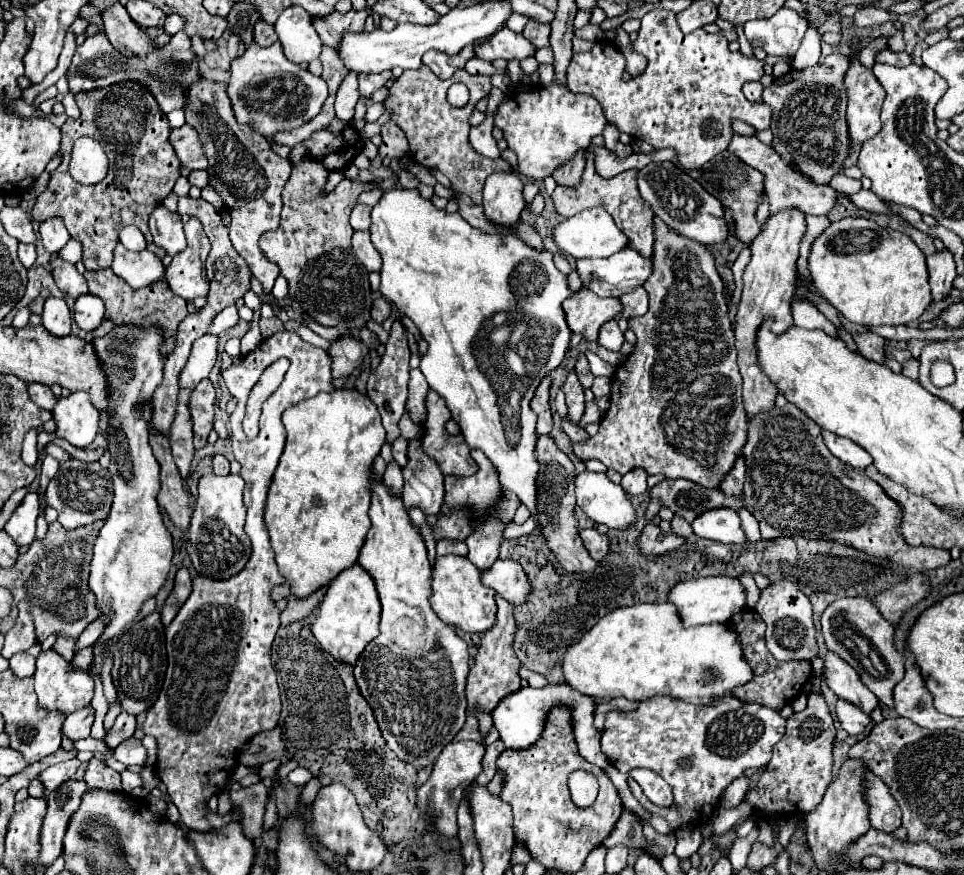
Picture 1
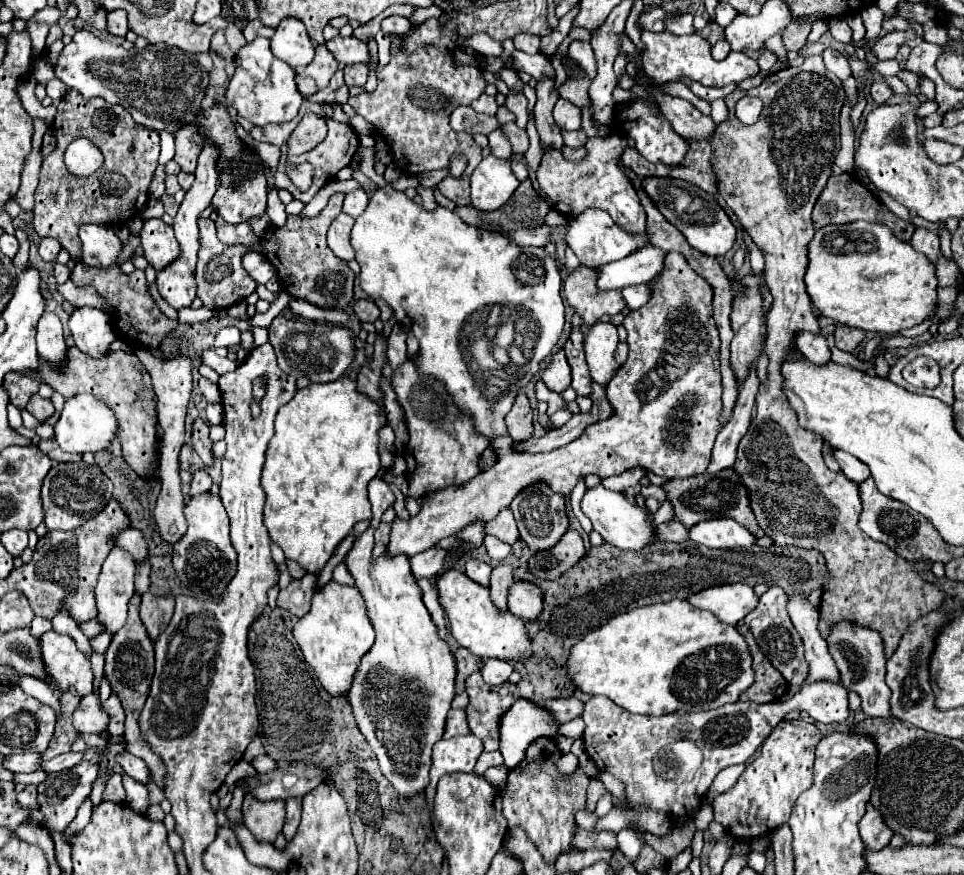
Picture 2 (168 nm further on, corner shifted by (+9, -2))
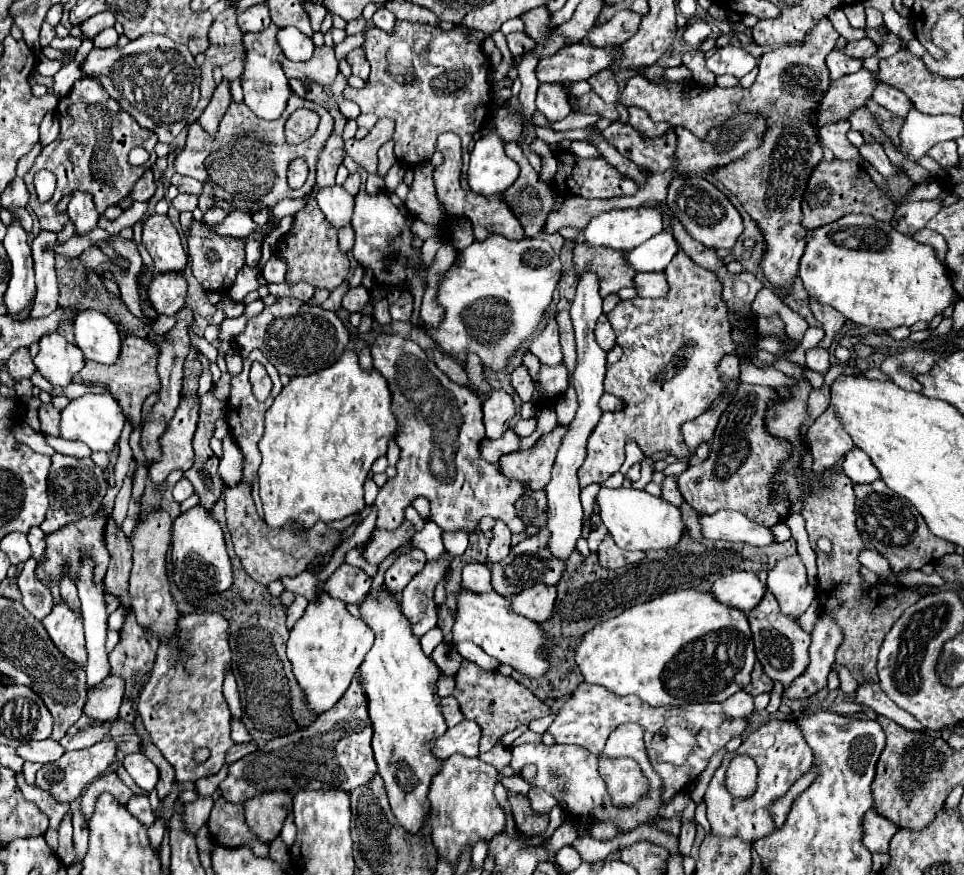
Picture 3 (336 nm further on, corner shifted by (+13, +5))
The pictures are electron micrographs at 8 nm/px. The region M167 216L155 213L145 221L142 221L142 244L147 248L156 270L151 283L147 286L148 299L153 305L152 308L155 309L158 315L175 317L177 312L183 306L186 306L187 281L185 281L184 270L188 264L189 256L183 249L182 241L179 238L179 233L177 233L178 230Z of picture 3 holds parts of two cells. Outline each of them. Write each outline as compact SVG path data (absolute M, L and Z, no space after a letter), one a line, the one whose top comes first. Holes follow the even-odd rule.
M151 215L143 220L142 244L153 260L156 273L184 273L189 258L179 238L178 230L168 215Z
M156 273L147 288L148 299L158 315L175 317L186 306L187 281L184 273Z

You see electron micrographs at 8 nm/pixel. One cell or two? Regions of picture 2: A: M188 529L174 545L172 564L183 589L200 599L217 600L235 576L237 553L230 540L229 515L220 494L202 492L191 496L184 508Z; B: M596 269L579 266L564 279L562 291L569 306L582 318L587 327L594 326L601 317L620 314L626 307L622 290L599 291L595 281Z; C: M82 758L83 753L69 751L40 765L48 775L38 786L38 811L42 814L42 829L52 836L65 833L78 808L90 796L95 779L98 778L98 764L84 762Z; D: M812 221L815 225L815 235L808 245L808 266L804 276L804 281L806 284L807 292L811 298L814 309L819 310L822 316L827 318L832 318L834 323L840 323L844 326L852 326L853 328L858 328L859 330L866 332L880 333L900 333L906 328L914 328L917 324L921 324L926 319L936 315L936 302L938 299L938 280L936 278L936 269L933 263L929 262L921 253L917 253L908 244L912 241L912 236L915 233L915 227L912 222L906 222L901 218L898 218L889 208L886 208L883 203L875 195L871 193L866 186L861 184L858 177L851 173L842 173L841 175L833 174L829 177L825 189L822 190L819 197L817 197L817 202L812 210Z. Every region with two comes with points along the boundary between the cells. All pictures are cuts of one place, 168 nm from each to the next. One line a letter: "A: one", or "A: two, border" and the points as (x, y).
A: one
B: one
C: two, border (81, 760), (68, 769), (60, 772), (51, 772), (48, 775)
D: two, border (816, 229), (828, 223), (847, 223), (862, 219), (885, 225), (901, 240), (908, 242)

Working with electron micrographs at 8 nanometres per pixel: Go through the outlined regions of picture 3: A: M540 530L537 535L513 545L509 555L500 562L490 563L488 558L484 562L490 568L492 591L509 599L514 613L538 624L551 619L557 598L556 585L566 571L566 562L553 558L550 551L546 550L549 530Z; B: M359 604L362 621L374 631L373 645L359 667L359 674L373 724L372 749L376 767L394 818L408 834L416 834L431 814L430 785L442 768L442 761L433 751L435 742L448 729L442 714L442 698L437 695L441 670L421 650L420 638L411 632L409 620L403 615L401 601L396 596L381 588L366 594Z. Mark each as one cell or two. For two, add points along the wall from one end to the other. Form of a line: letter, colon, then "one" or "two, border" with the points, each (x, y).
A: two, border (555, 586), (538, 583), (524, 588), (509, 599)
B: one

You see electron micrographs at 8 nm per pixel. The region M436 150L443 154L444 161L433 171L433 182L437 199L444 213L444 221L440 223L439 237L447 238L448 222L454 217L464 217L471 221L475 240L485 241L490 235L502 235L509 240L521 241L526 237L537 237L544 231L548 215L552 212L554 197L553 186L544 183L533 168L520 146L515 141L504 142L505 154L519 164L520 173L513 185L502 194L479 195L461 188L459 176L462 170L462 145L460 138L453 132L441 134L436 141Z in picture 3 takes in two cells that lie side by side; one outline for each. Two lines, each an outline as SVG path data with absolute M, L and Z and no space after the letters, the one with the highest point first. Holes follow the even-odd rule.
M445 132L437 138L436 143L436 150L439 150L444 158L443 163L435 167L433 171L433 182L437 199L444 213L444 221L438 226L440 234L438 236L443 237L443 239L448 239L447 233L449 233L449 229L447 229L447 226L450 219L454 217L464 217L471 221L475 240L485 241L490 235L502 235L502 237L514 241L526 239L519 218L511 211L511 208L502 194L485 196L461 188L459 182L459 176L462 170L462 145L460 138L453 132Z
M515 141L504 142L505 154L519 164L520 173L513 185L509 186L505 192L502 192L502 195L506 199L511 211L519 218L525 236L537 237L541 231L544 231L548 215L552 212L554 191L552 191L553 186L544 183L539 177L539 172L529 164L527 157L525 157L519 147Z

